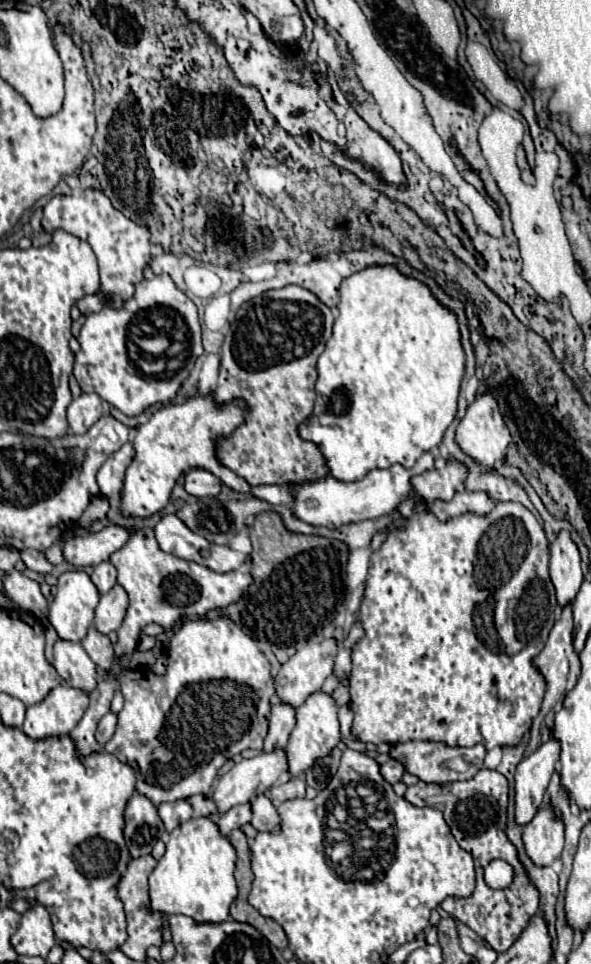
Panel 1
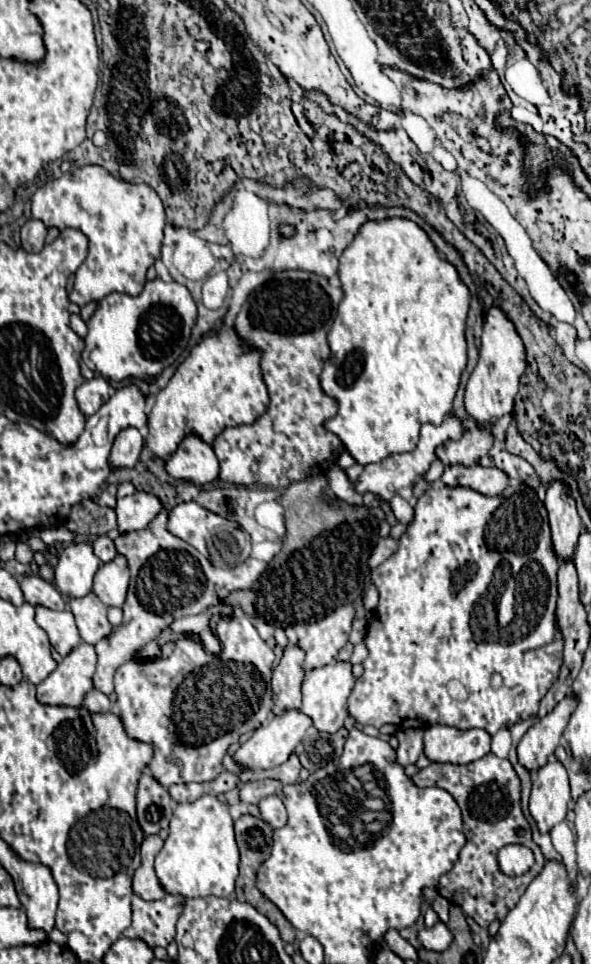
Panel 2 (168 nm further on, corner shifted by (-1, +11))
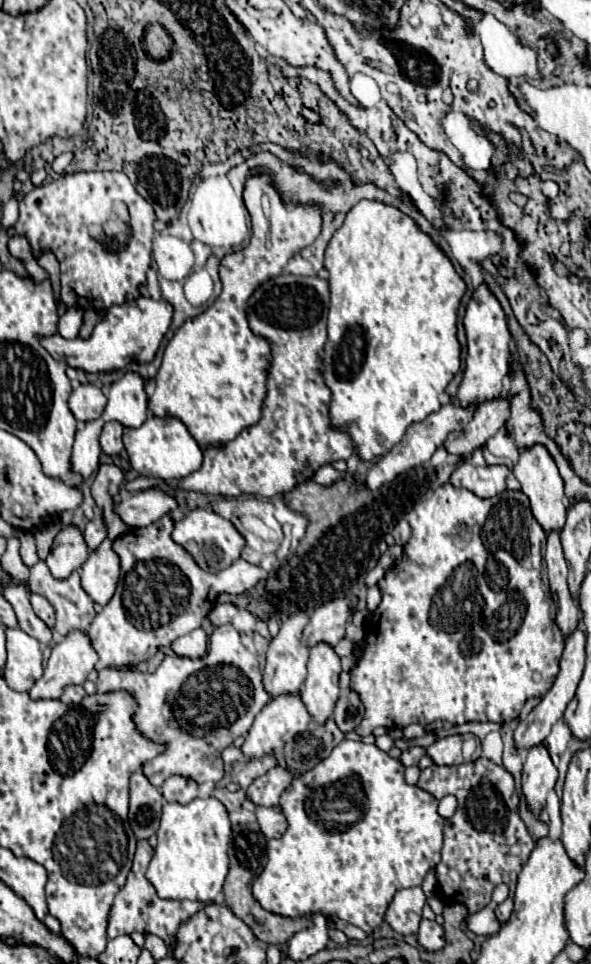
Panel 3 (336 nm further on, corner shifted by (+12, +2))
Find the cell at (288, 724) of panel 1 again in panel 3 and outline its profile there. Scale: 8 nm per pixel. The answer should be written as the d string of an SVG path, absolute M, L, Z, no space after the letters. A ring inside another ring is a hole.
M296 612L294 616L290 616L282 626L278 636L272 638L268 654L266 654L266 664L264 664L264 672L262 672L262 682L264 682L264 690L276 698L282 694L298 694L300 686L306 678L306 660L308 660L308 648L302 646L302 630L308 622L308 614L306 612Z

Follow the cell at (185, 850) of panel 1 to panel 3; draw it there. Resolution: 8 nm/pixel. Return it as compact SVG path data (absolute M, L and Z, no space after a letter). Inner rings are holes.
M216 798L192 800L190 804L166 804L158 830L158 846L150 860L146 878L166 900L198 900L212 904L222 892L228 874L230 820Z

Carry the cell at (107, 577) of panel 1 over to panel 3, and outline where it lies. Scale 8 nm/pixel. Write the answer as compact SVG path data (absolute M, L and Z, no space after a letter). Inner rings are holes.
M92 520L84 530L84 540L88 544L88 550L96 550L106 538L106 526L102 520Z

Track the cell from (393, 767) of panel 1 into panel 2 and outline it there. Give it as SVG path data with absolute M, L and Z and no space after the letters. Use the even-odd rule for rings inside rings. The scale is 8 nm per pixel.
M399 729L397 739L399 739L397 749L399 765L415 763L423 753L423 729Z

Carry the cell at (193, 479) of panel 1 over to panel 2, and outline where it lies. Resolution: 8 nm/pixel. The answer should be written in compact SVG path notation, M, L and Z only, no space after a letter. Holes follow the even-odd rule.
M187 433L177 449L165 459L165 471L175 479L205 485L217 479L219 463L209 443L195 433Z

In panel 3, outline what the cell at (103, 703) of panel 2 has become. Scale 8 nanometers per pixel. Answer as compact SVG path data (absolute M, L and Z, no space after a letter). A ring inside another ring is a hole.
M68 686L60 700L66 702L66 704L78 704L78 702L82 702L84 696L86 696L86 692L84 692L82 686Z

